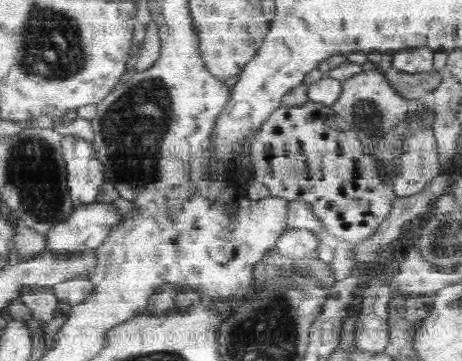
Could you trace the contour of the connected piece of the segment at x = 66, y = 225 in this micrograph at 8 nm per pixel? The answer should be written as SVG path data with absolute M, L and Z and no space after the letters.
M102 203L78 204L73 206L72 212L60 222L52 224L46 232L44 232L44 245L46 250L62 257L84 254L92 251L96 246L102 244L104 236L112 224L116 224L120 220L120 214L116 213L113 204L105 205Z

